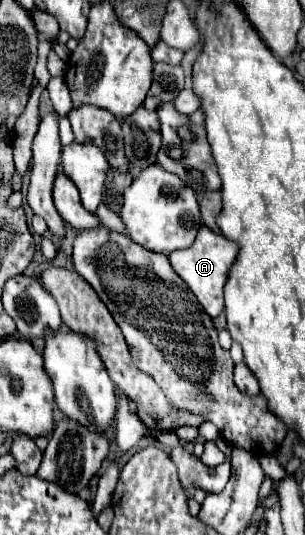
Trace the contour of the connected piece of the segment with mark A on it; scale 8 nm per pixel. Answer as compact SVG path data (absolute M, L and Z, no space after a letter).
M206 225L200 227L196 241L188 247L188 249L178 249L168 253L170 265L172 269L184 279L184 283L190 287L190 291L196 295L196 299L200 301L200 305L204 307L204 311L214 319L220 315L220 311L224 309L224 297L222 297L222 287L228 275L228 269L232 267L232 263L236 261L238 255L238 245L230 239L226 239L220 233L210 231Z

